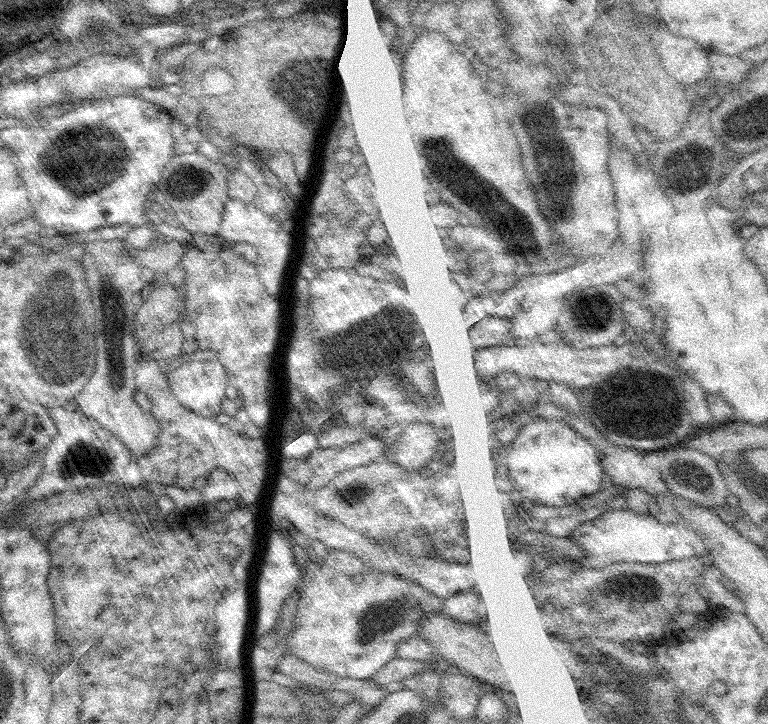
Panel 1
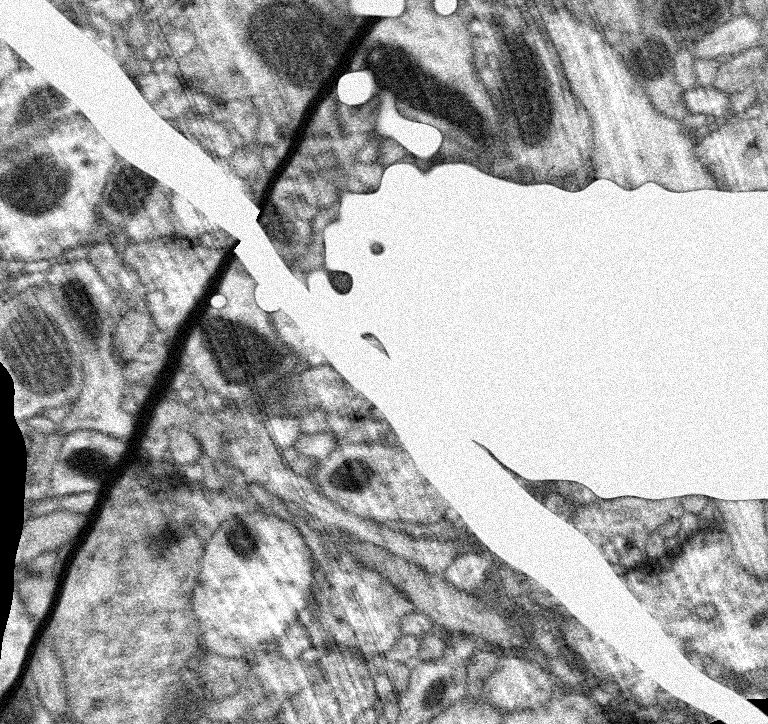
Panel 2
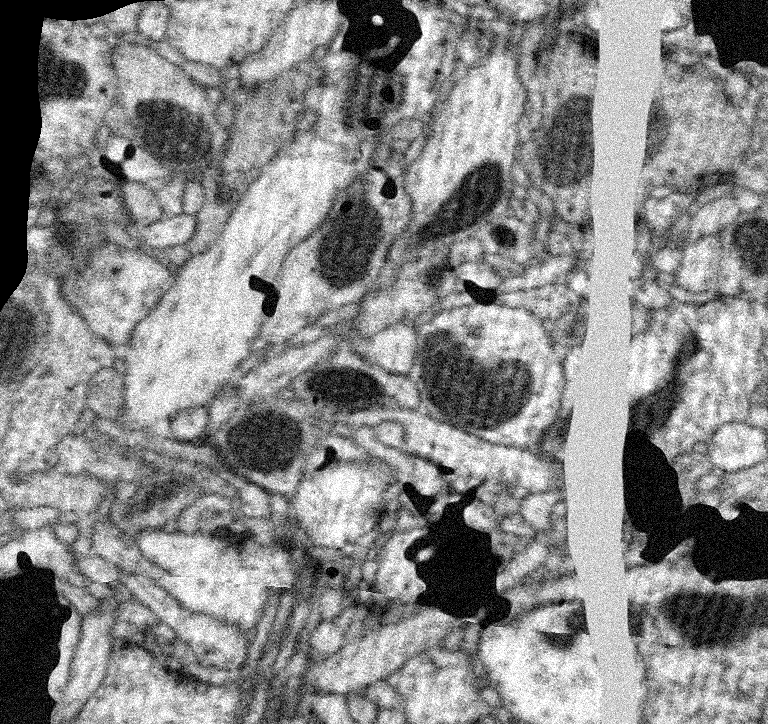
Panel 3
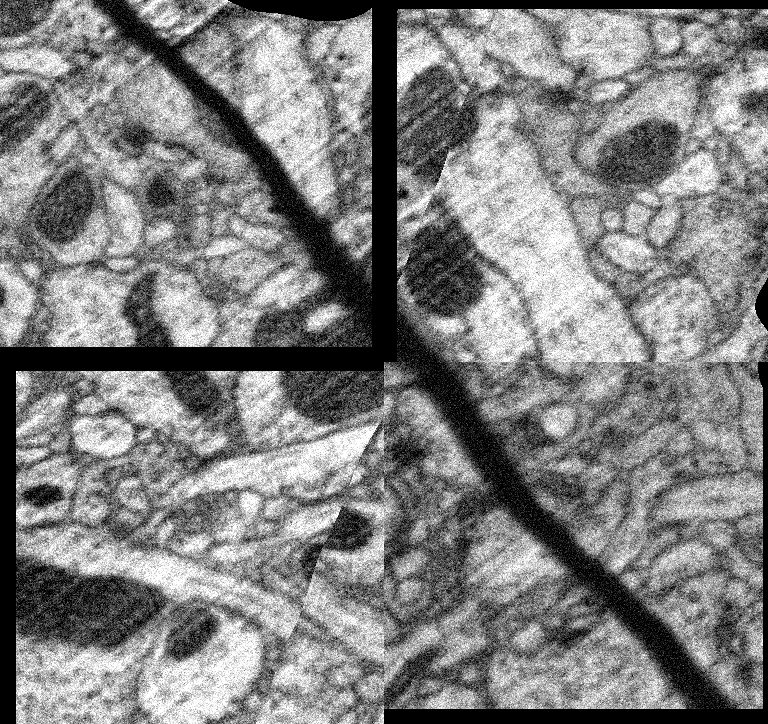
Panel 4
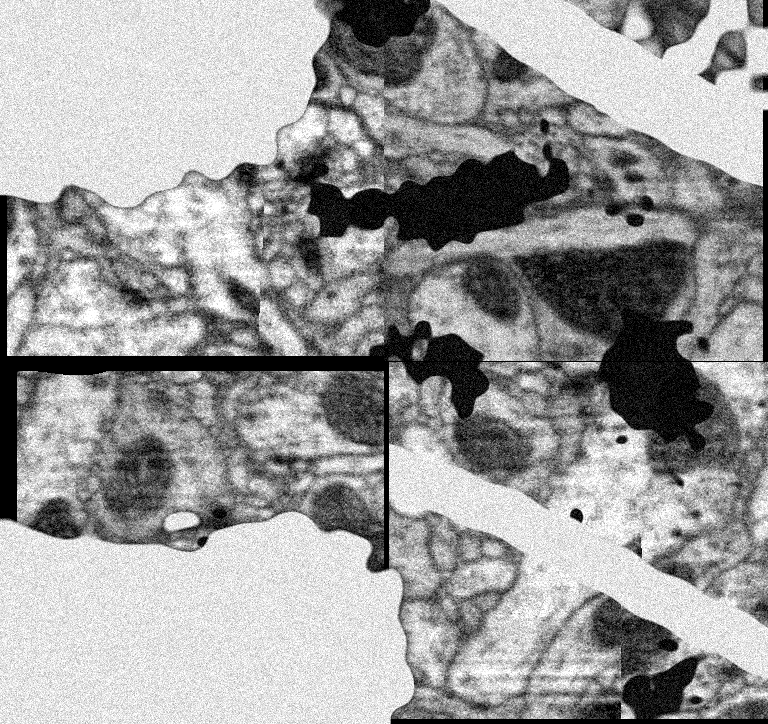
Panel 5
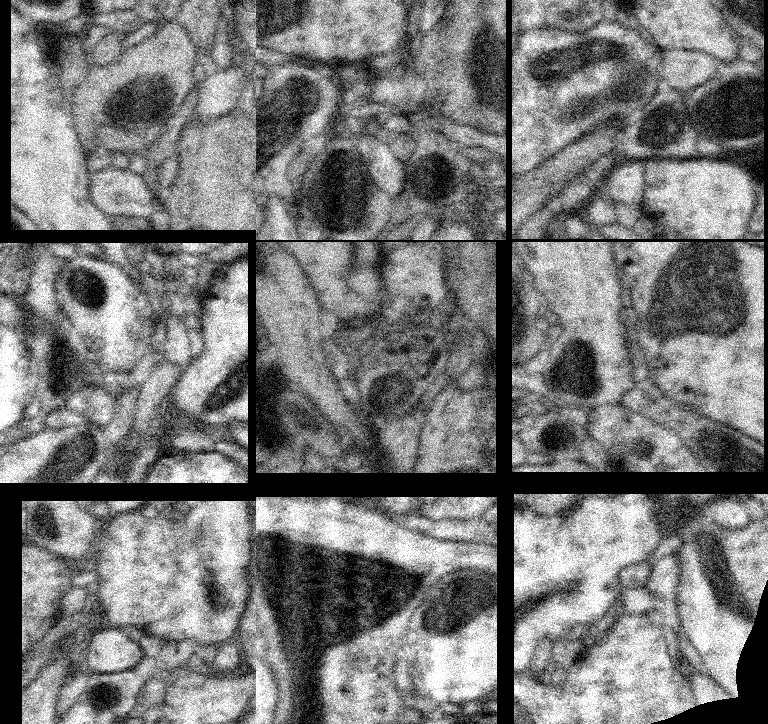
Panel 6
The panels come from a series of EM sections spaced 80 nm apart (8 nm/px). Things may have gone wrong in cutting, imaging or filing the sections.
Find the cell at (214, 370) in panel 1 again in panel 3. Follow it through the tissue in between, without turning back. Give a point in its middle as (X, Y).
(733, 446)

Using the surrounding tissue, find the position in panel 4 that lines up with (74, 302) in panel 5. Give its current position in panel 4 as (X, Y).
(621, 644)

